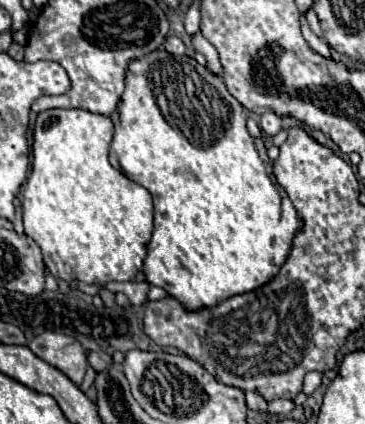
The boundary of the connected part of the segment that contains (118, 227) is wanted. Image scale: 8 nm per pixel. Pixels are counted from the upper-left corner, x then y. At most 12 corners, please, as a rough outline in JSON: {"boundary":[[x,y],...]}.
{"boundary":[[46,110],[24,232],[62,280],[130,282],[150,192],[110,160],[114,122]]}

